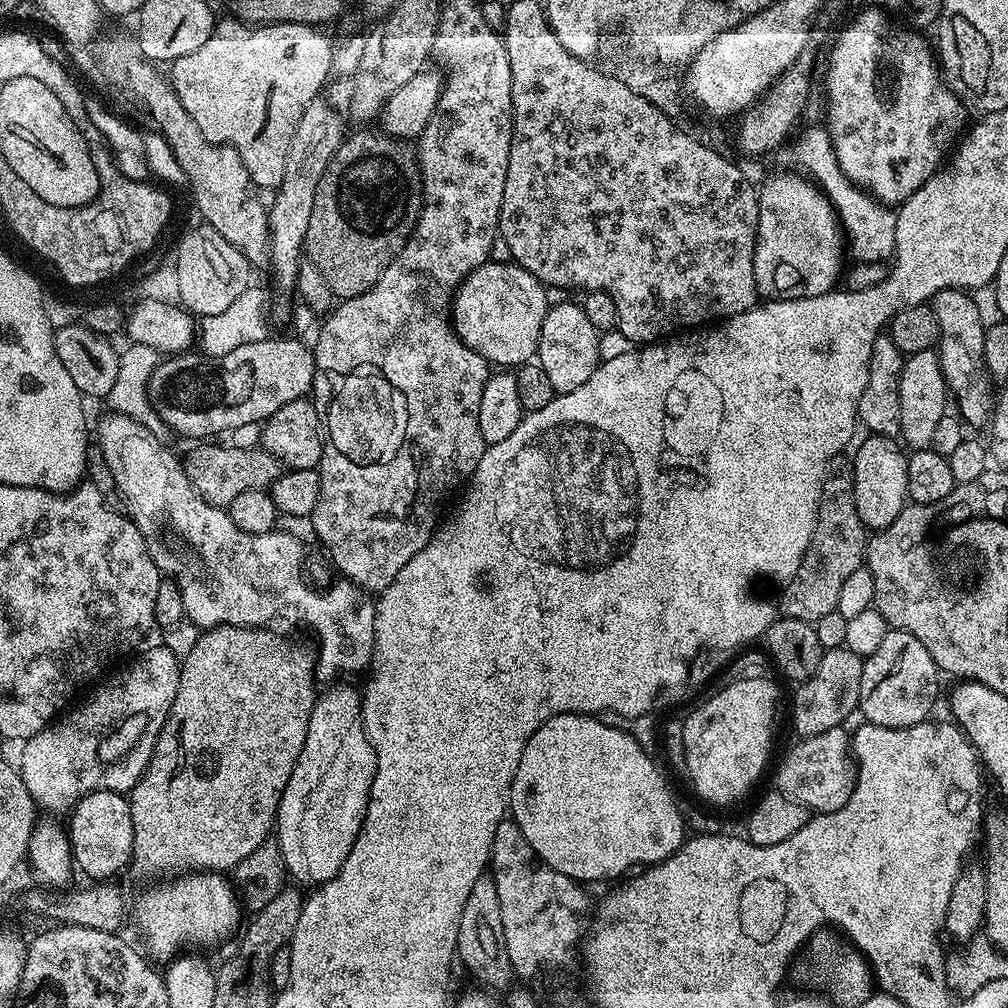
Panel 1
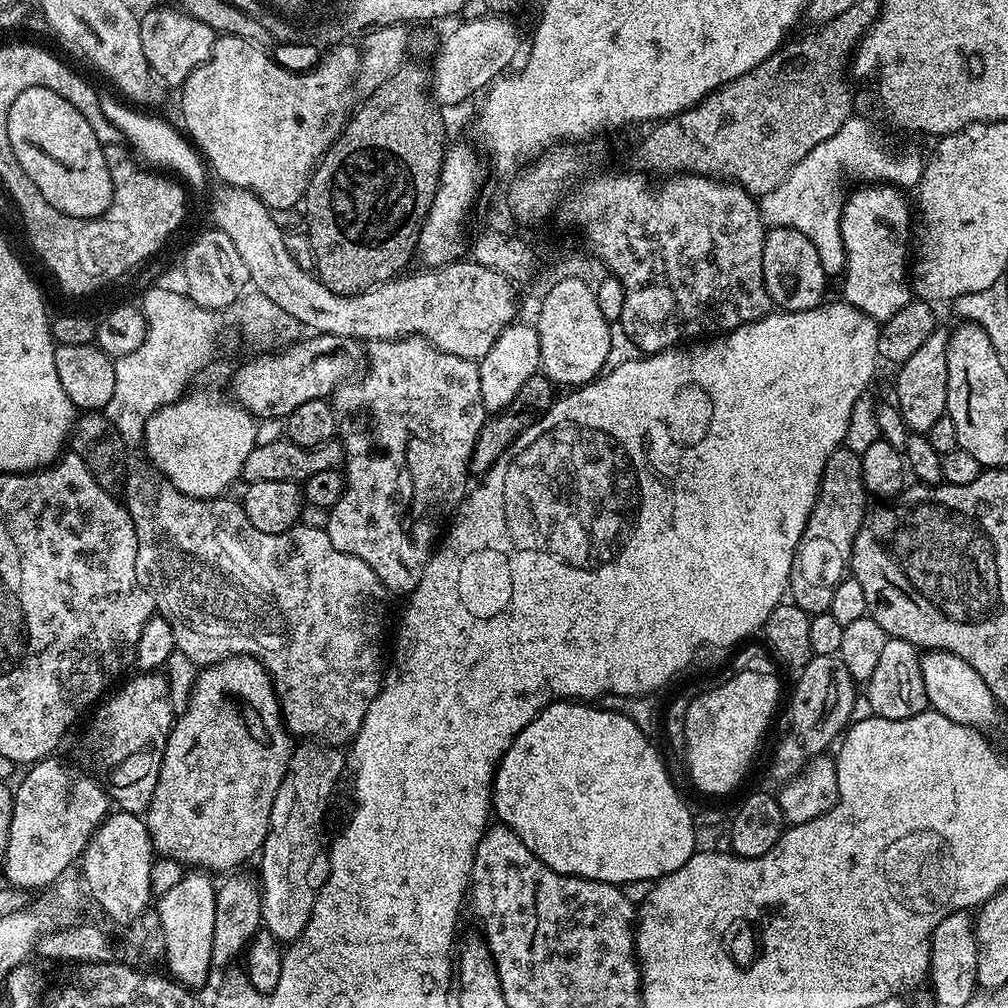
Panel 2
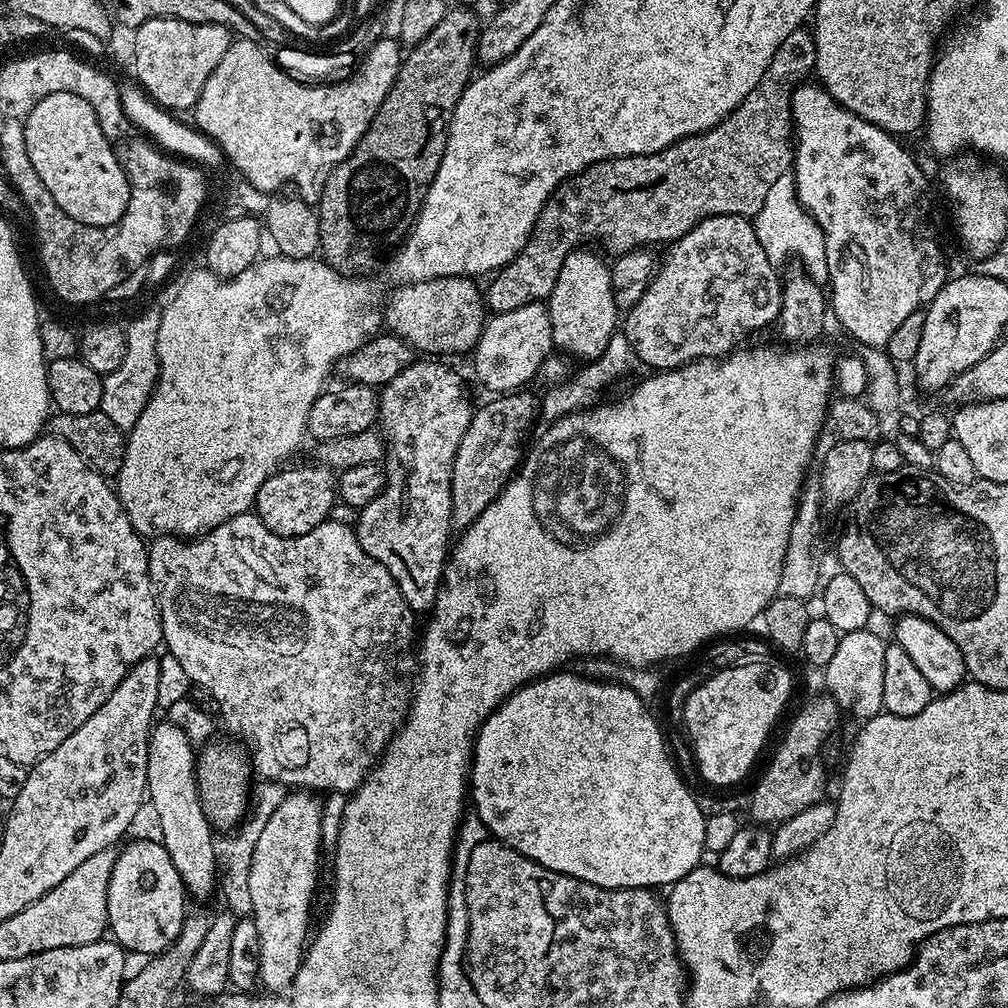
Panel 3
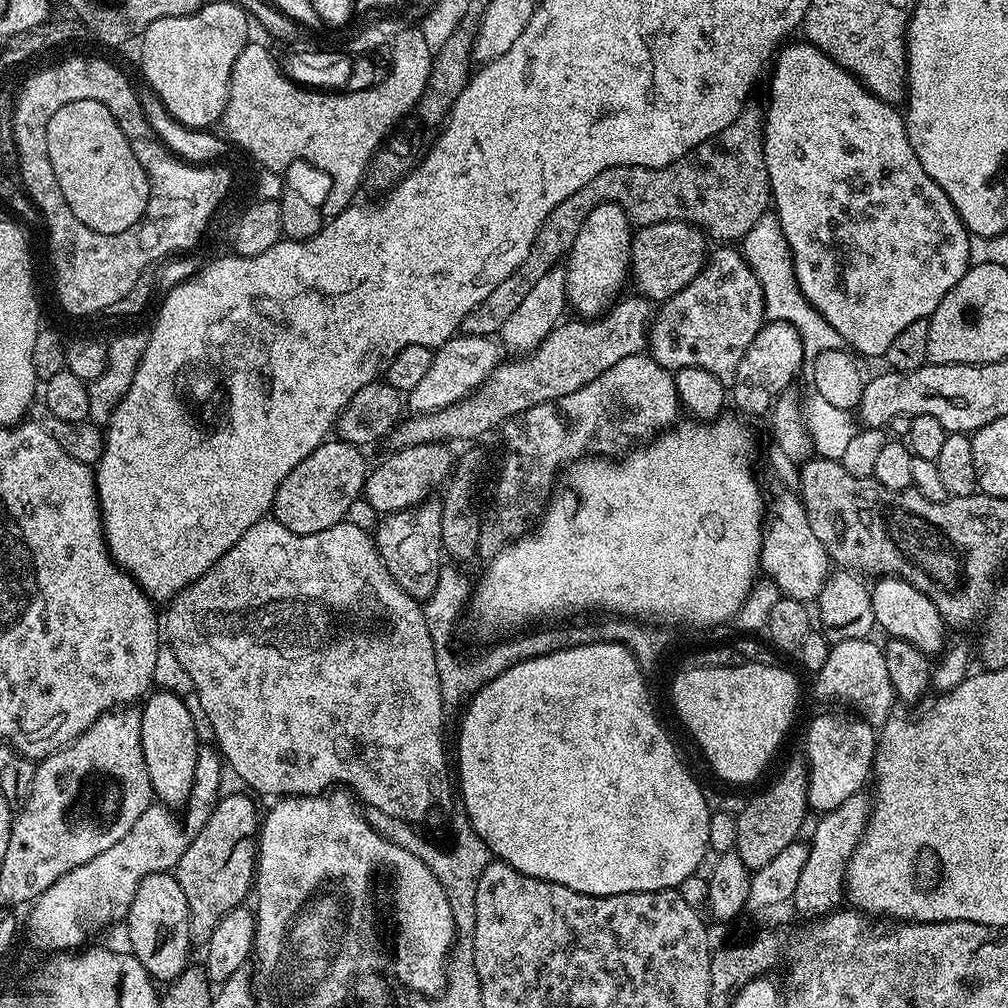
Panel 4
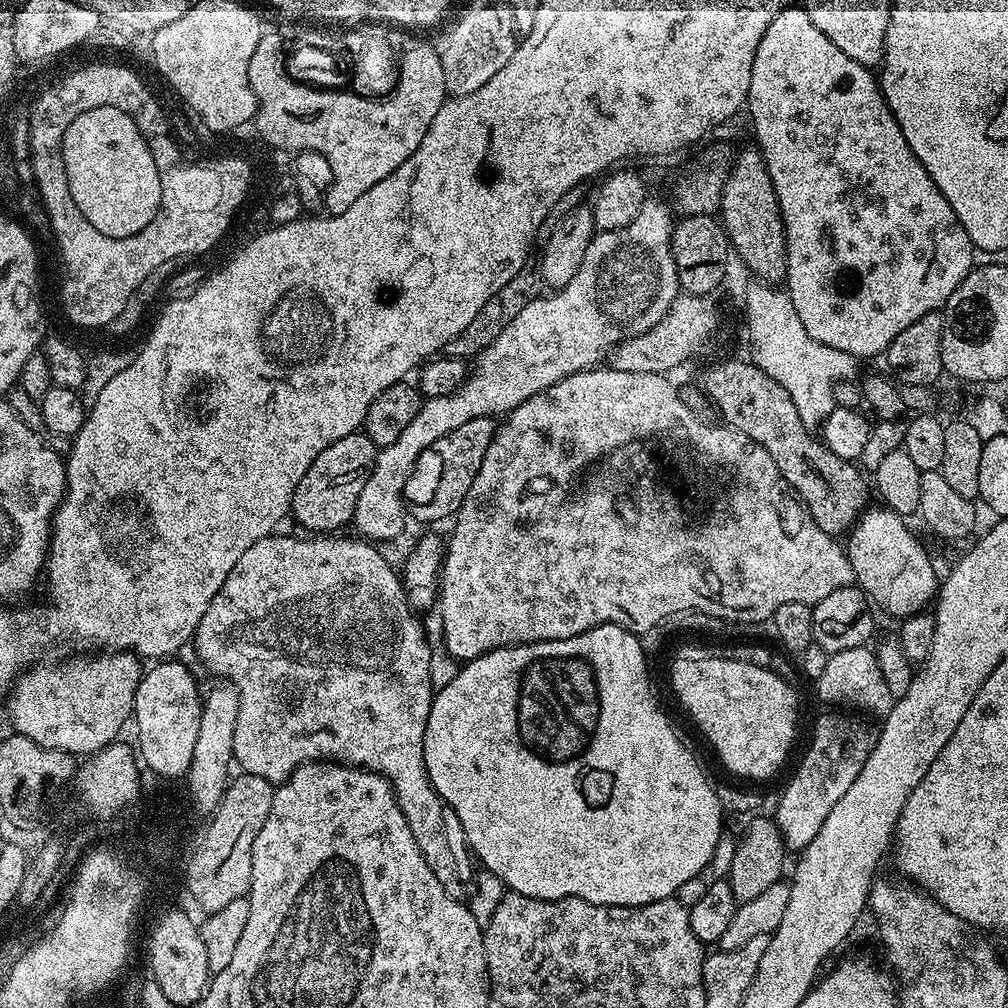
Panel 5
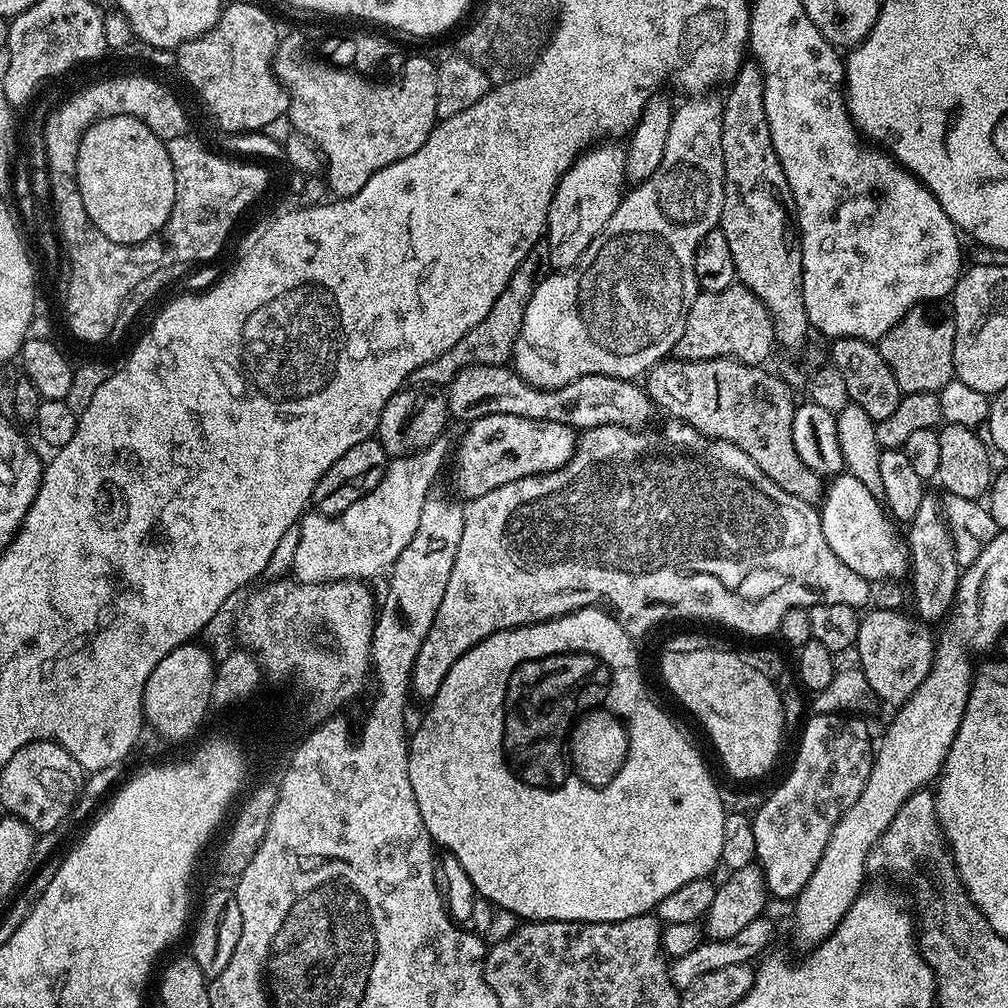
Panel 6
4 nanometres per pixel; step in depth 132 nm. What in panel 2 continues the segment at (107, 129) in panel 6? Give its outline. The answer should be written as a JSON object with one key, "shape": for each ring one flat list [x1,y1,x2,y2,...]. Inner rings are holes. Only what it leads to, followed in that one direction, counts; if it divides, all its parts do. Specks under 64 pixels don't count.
{"shape":[[30,86,30,90,22,90,18,98,14,98,14,106,10,106,10,118,6,122,6,130,10,130,10,146,14,146,14,155,18,158,18,166,26,170,27,176,38,186,42,198,54,206,62,214,75,220,95,220,97,216,108,211,112,201,112,183,110,182,110,166,106,166,104,144,90,130,90,122,62,98,49,88]]}

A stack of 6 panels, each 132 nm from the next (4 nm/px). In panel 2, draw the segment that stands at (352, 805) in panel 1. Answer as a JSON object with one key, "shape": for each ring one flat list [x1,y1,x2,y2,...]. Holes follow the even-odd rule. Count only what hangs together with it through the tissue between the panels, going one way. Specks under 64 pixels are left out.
{"shape":[[304,742,295,749,292,761,288,764,286,774,282,778,282,786,274,794,274,806,270,814,270,828,264,839,264,847,258,853,260,872,258,883,262,912,260,918,267,932,281,942,291,942,298,939,306,922,310,922,310,914,314,910,316,893,328,877,328,853,326,840,324,844,324,819,328,816,328,807,332,804,332,791,340,780,340,775,346,768,346,756,339,747,325,746,320,742]]}

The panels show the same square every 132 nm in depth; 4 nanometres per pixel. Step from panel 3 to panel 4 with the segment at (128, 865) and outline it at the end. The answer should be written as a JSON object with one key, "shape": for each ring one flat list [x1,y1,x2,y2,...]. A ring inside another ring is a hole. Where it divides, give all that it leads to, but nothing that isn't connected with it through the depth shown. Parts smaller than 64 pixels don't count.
{"shape":[[155,872,138,886,126,914,128,920,128,944,133,956,142,962,142,966,153,981,171,982,183,974,189,967,188,951,194,948,190,926,188,925,188,907,186,894,178,886,175,875,166,872]]}

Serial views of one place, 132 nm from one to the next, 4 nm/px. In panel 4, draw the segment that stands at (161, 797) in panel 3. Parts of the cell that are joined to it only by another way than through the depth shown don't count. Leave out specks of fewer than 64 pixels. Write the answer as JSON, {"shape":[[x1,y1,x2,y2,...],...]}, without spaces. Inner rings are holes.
{"shape":[[163,690,153,691,143,701,140,713,142,714,142,754,146,758,146,770,150,774,153,797,165,806,183,805,192,789,196,755,201,750,193,719,190,718,190,713,184,705,184,697]]}

